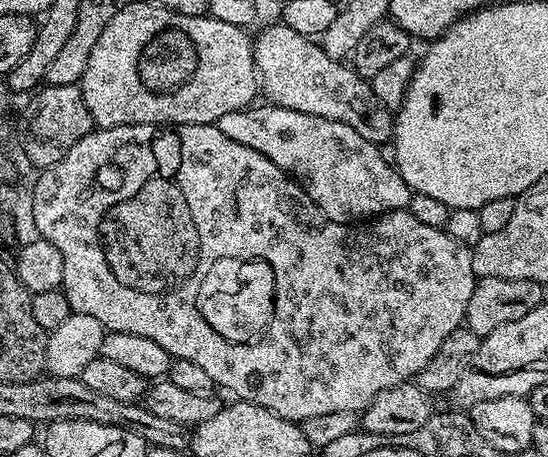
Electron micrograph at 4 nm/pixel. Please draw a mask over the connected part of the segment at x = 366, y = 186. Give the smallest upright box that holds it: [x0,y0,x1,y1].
[215,102,412,225]

